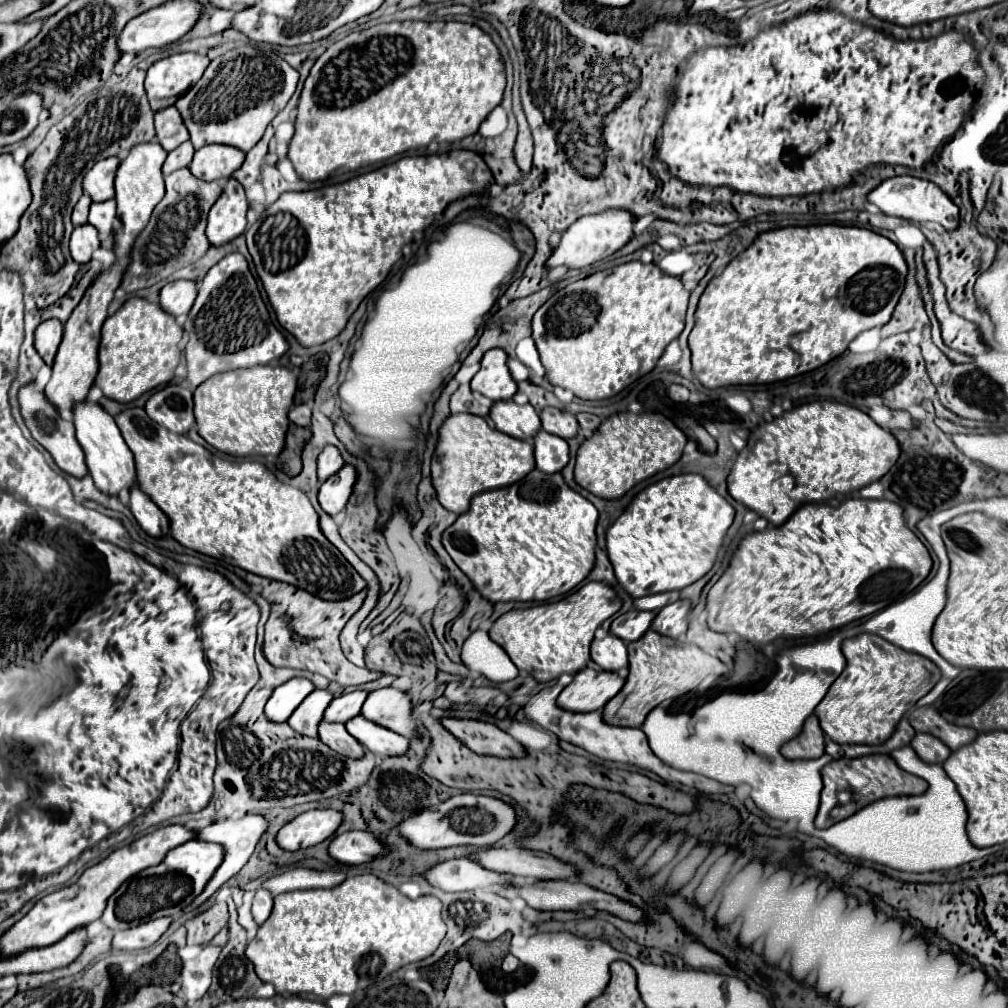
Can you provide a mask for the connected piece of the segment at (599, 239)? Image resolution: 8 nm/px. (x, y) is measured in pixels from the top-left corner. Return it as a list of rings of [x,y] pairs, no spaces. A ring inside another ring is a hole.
[[[606,210],[602,214],[592,214],[584,216],[578,222],[574,222],[560,240],[560,246],[552,252],[552,256],[546,262],[546,268],[552,270],[556,266],[566,266],[566,268],[584,268],[590,266],[598,260],[604,260],[612,256],[616,250],[620,250],[630,238],[632,238],[632,226],[634,226],[634,216],[626,210]]]

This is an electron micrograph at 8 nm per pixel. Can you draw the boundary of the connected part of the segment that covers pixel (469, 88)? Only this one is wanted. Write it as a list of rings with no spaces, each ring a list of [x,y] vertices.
[[[390,22],[390,24],[376,24],[366,30],[350,32],[346,38],[334,42],[312,66],[304,90],[298,104],[298,116],[296,116],[296,132],[290,142],[288,158],[294,164],[294,170],[298,176],[306,182],[324,181],[337,172],[355,171],[362,166],[388,160],[396,154],[416,150],[422,146],[428,146],[434,142],[458,142],[466,136],[472,136],[478,132],[478,126],[486,120],[486,116],[502,102],[502,94],[506,88],[506,70],[500,56],[500,50],[492,42],[492,38],[480,30],[474,24],[462,24],[462,22]]]

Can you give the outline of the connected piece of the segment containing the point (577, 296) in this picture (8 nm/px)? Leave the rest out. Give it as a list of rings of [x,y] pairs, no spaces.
[[[638,260],[596,272],[558,290],[532,318],[532,338],[550,384],[572,390],[582,400],[606,400],[616,396],[628,384],[648,374],[664,348],[680,336],[688,298],[690,292],[686,292],[680,278],[664,274],[656,264],[642,264]]]

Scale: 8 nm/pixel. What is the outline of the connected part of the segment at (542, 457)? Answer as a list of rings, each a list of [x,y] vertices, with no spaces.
[[[540,430],[534,436],[534,454],[536,454],[536,468],[540,468],[546,474],[562,472],[562,468],[570,460],[568,442],[544,430]]]

